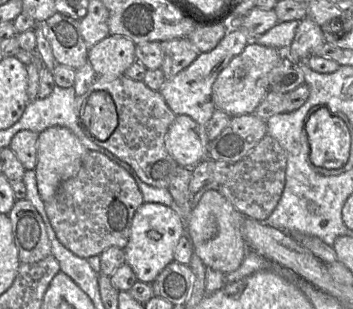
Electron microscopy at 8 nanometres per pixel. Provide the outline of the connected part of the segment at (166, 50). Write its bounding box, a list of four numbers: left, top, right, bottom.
[161,37,201,79]

